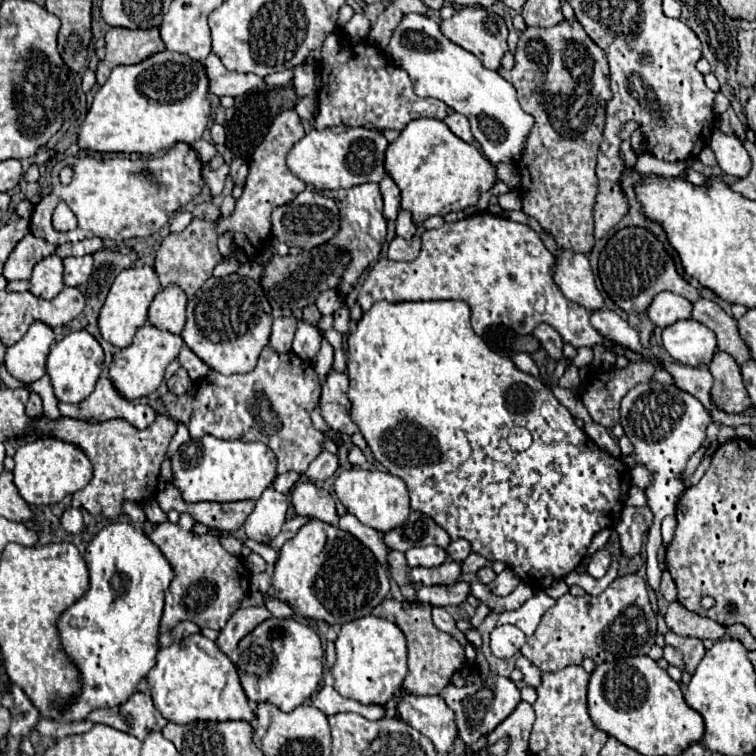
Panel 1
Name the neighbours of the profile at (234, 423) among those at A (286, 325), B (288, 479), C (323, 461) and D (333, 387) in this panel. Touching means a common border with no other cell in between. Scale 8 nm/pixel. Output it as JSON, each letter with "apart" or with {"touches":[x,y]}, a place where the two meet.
{"A":{"touches":[278,352]},"B":{"touches":[291,470]},"C":{"touches":[311,461]},"D":{"touches":[320,395]}}

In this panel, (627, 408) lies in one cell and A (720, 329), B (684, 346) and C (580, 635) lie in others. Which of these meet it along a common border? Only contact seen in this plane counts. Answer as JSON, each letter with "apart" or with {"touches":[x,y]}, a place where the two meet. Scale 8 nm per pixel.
{"A":"apart","B":"apart","C":{"touches":[647,585]}}

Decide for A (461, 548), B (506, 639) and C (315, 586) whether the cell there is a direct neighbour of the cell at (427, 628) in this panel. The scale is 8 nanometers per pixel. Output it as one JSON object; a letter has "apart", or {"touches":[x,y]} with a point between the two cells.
{"A":"apart","B":"apart","C":{"touches":[378,604]}}

